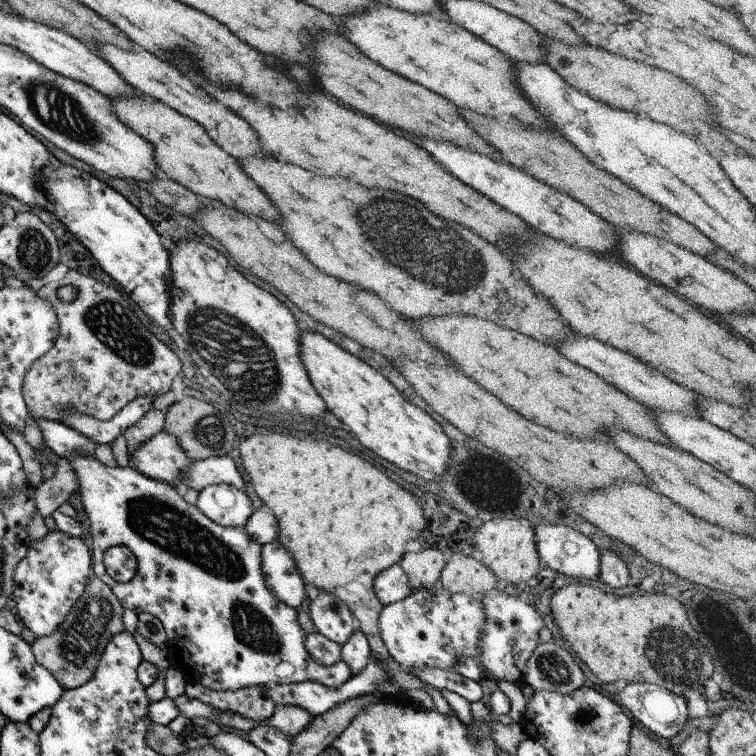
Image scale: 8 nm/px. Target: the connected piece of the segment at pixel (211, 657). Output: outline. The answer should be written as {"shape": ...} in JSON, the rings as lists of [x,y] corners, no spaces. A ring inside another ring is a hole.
{"shape":[[[75,451],[69,458],[69,464],[74,470],[78,488],[77,498],[81,503],[81,509],[87,515],[89,520],[89,536],[85,537],[88,542],[91,557],[91,574],[99,578],[103,584],[106,584],[111,592],[118,598],[123,609],[132,610],[135,614],[140,612],[148,612],[152,617],[158,618],[161,626],[165,629],[166,642],[164,650],[166,659],[170,670],[181,673],[185,683],[197,683],[205,688],[216,691],[234,691],[246,686],[265,687],[272,686],[279,683],[298,683],[301,681],[312,680],[324,684],[326,687],[335,688],[342,685],[352,675],[350,666],[345,662],[339,660],[331,666],[323,666],[317,664],[308,654],[304,647],[304,638],[307,636],[300,629],[299,623],[296,619],[296,612],[291,607],[285,606],[279,602],[265,586],[264,578],[260,569],[260,552],[261,547],[259,543],[249,538],[249,535],[243,528],[239,527],[222,527],[209,520],[195,505],[190,505],[183,500],[181,491],[169,485],[154,481],[139,474],[135,469],[125,466],[108,467],[97,461],[95,457],[86,455],[83,451],[78,453]],[[111,547],[125,547],[128,548],[133,556],[136,558],[136,573],[131,580],[126,583],[118,583],[112,579],[105,572],[102,561],[102,554]]]}

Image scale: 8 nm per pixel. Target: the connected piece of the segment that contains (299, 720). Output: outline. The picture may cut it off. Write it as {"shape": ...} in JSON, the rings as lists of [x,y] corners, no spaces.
{"shape":[[[275,705],[274,712],[261,724],[270,724],[275,730],[284,735],[295,735],[300,730],[309,726],[312,721],[311,714],[295,705]]]}

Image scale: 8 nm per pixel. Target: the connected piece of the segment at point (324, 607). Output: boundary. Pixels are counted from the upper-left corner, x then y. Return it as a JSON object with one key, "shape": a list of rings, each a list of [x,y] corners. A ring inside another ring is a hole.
{"shape":[[[318,591],[308,602],[308,611],[317,632],[341,646],[356,627],[352,612],[331,593]]]}

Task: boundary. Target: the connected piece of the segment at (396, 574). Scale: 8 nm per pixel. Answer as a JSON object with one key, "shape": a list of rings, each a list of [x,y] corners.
{"shape":[[[398,564],[379,571],[372,582],[372,591],[382,606],[397,602],[410,594],[412,587]]]}

